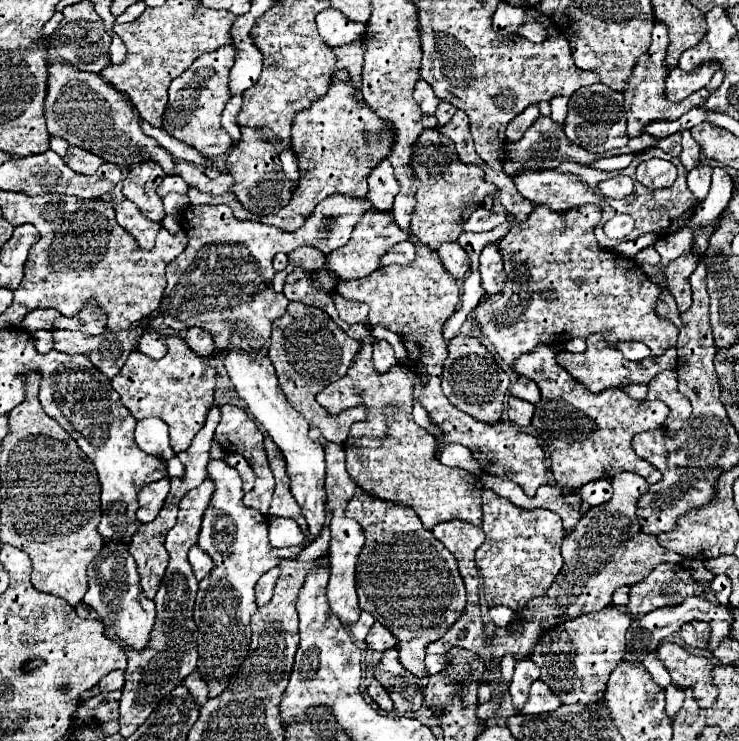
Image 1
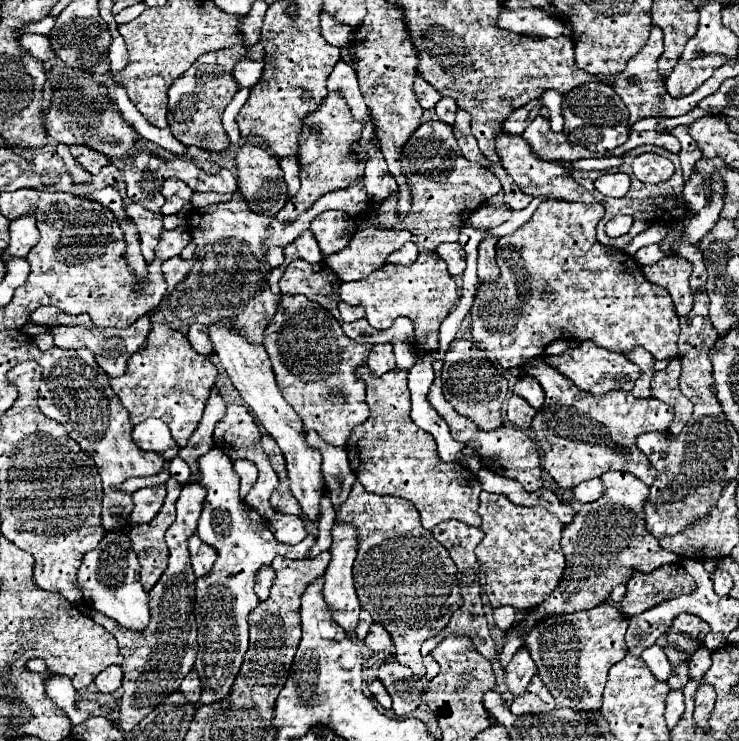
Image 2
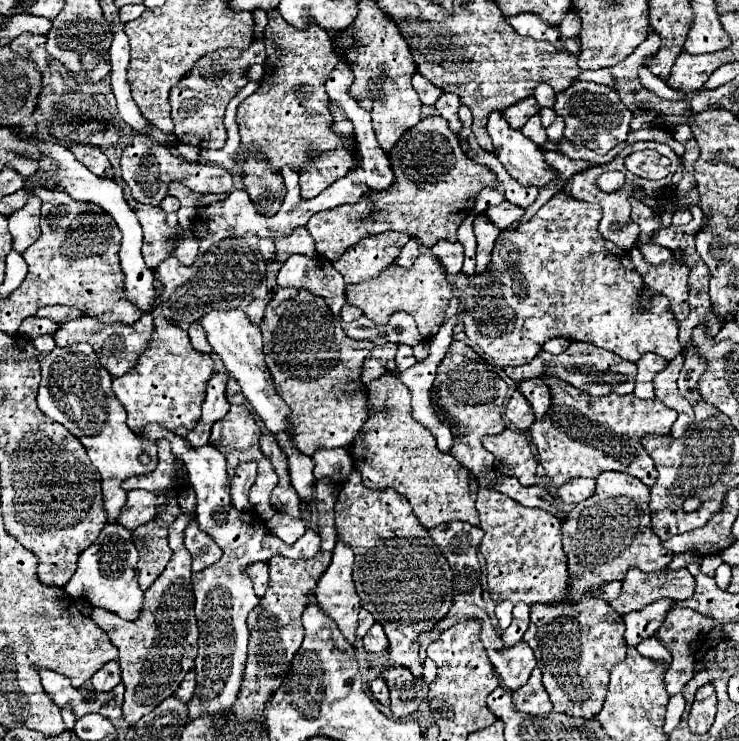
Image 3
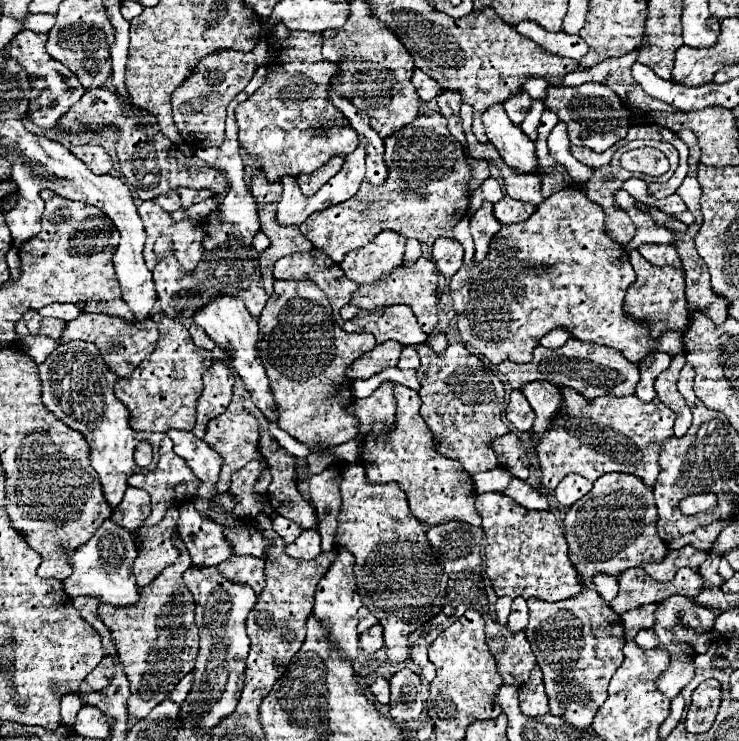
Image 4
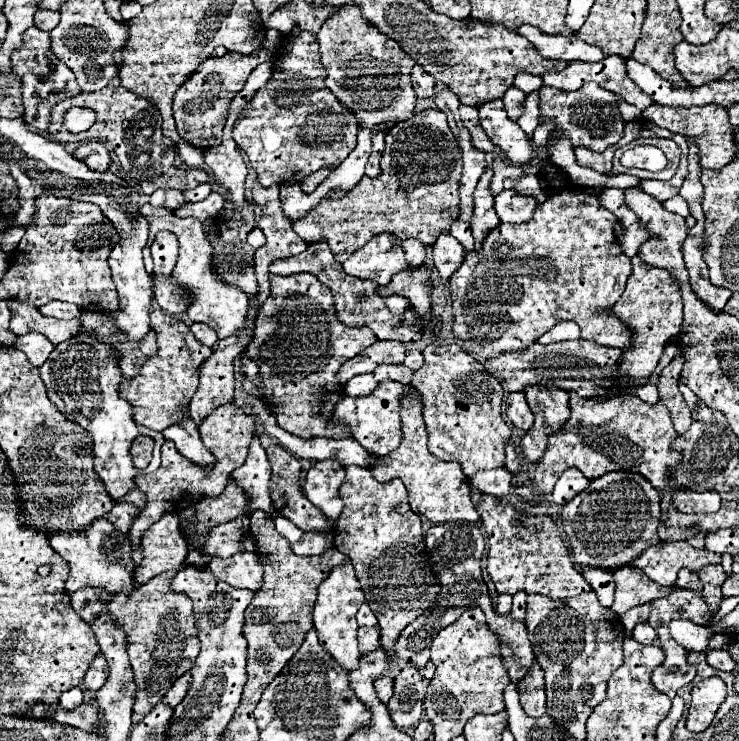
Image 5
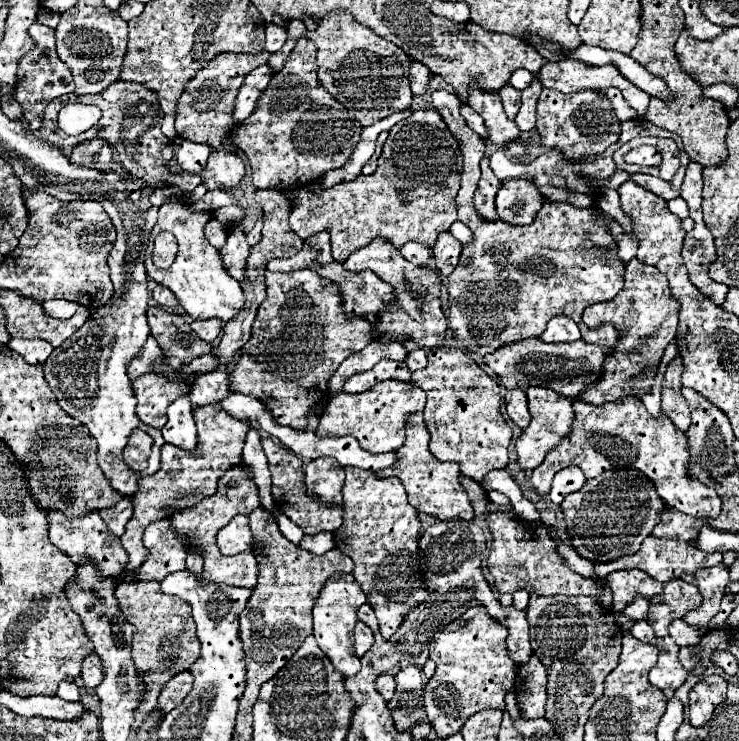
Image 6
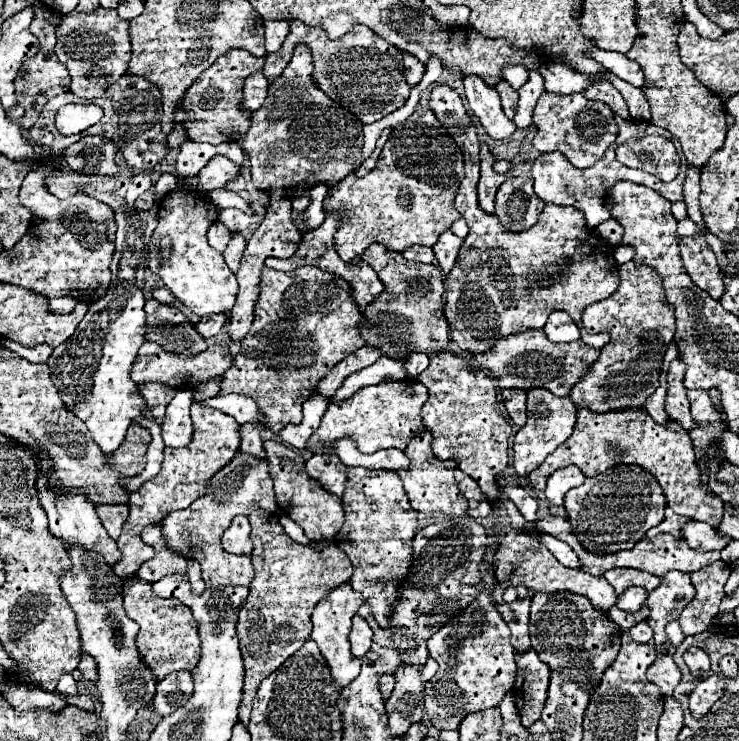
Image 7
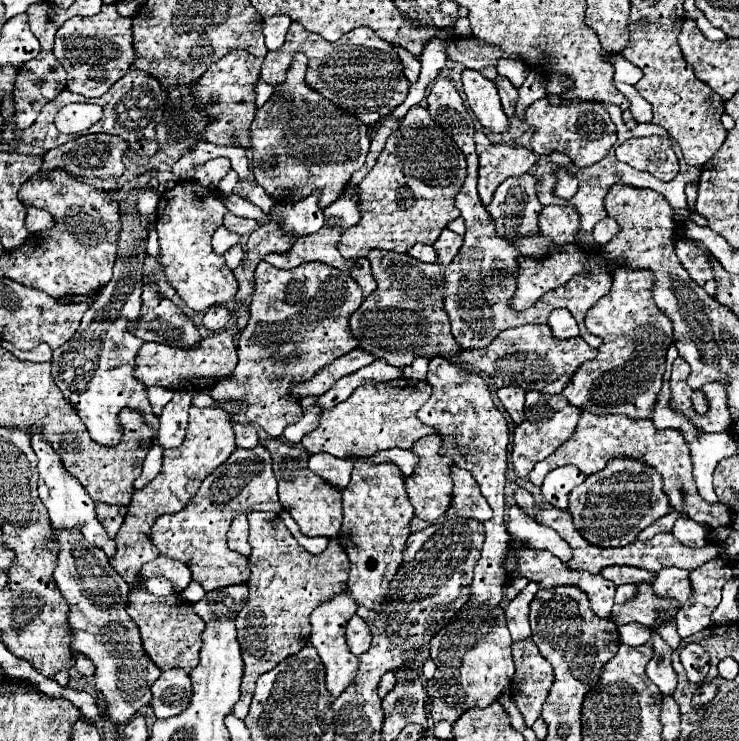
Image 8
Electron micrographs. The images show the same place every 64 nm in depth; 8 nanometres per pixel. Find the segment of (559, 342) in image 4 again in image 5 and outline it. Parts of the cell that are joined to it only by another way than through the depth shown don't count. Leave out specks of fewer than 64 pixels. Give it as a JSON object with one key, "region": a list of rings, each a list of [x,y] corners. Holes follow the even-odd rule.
{"region":[[[558,322],[554,328],[550,328],[546,334],[538,338],[540,344],[554,344],[554,342],[564,342],[564,340],[576,340],[580,338],[580,330],[574,322]]]}

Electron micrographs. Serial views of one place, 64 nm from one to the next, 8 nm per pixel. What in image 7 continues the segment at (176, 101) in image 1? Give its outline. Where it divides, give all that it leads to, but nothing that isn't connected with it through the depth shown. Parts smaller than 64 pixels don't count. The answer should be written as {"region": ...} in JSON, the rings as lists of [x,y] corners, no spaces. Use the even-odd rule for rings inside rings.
{"region":[[[230,50],[224,56],[218,56],[216,62],[192,82],[180,104],[182,110],[186,112],[182,128],[188,132],[190,140],[208,142],[216,146],[222,142],[236,142],[240,136],[246,134],[250,116],[246,116],[238,108],[242,102],[242,88],[252,72],[262,70],[264,60],[266,60],[264,56],[256,58],[246,50]]]}

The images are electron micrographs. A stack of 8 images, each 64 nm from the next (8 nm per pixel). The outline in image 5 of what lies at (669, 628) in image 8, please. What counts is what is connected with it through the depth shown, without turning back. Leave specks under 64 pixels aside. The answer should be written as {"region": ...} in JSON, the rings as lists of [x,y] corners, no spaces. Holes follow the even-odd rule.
{"region":[[[672,620],[670,624],[670,634],[676,638],[680,646],[686,650],[696,650],[696,652],[706,652],[708,650],[708,640],[712,638],[712,628],[708,626],[698,626],[692,624],[690,620]],[[710,632],[710,636],[708,636]]]}

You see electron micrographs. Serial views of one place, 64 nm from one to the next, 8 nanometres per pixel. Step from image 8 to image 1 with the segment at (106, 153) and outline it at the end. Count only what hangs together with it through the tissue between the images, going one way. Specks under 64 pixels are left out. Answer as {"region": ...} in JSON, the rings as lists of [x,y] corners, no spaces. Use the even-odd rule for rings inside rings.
{"region":[[[70,146],[68,148],[68,154],[64,156],[64,162],[76,174],[94,174],[104,164],[104,160],[100,156],[94,156],[92,152],[82,150],[78,146]]]}

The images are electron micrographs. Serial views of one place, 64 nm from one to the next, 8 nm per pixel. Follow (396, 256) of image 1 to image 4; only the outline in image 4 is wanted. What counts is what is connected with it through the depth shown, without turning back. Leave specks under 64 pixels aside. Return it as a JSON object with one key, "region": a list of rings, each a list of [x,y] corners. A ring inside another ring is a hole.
{"region":[[[408,240],[406,252],[404,252],[404,266],[412,266],[420,258],[420,254],[422,254],[420,242],[418,240]]]}

